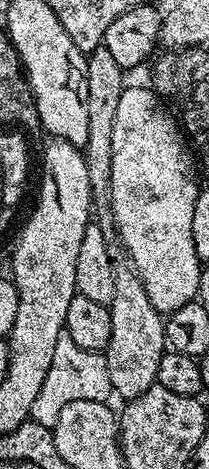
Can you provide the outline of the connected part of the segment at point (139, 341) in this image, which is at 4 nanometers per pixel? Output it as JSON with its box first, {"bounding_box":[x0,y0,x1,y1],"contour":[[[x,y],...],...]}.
{"bounding_box":[82,46,166,401],"contour":[[[104,46],[94,49],[87,56],[88,64],[86,65],[86,106],[88,106],[88,128],[86,132],[86,145],[82,148],[84,152],[84,160],[86,161],[86,177],[90,177],[90,193],[92,194],[92,206],[94,208],[94,219],[95,222],[102,229],[102,237],[106,239],[106,245],[108,246],[108,252],[112,258],[112,268],[114,269],[114,301],[108,304],[108,312],[110,313],[110,345],[103,351],[104,360],[106,361],[106,369],[110,369],[110,385],[112,386],[113,392],[118,396],[121,395],[121,400],[127,401],[130,399],[136,399],[142,393],[146,393],[146,389],[150,389],[156,383],[158,377],[158,361],[162,361],[164,352],[166,350],[166,340],[164,337],[164,321],[165,316],[161,315],[158,309],[154,309],[154,304],[150,302],[150,297],[146,294],[146,289],[142,285],[142,281],[138,277],[138,273],[132,268],[131,262],[125,258],[126,252],[124,247],[118,242],[118,236],[116,233],[116,224],[112,222],[112,203],[110,202],[110,169],[112,168],[112,158],[114,157],[114,117],[118,114],[118,97],[122,97],[124,88],[126,86],[126,73],[118,65],[118,61],[114,61],[114,57],[110,57],[110,53]]]}

